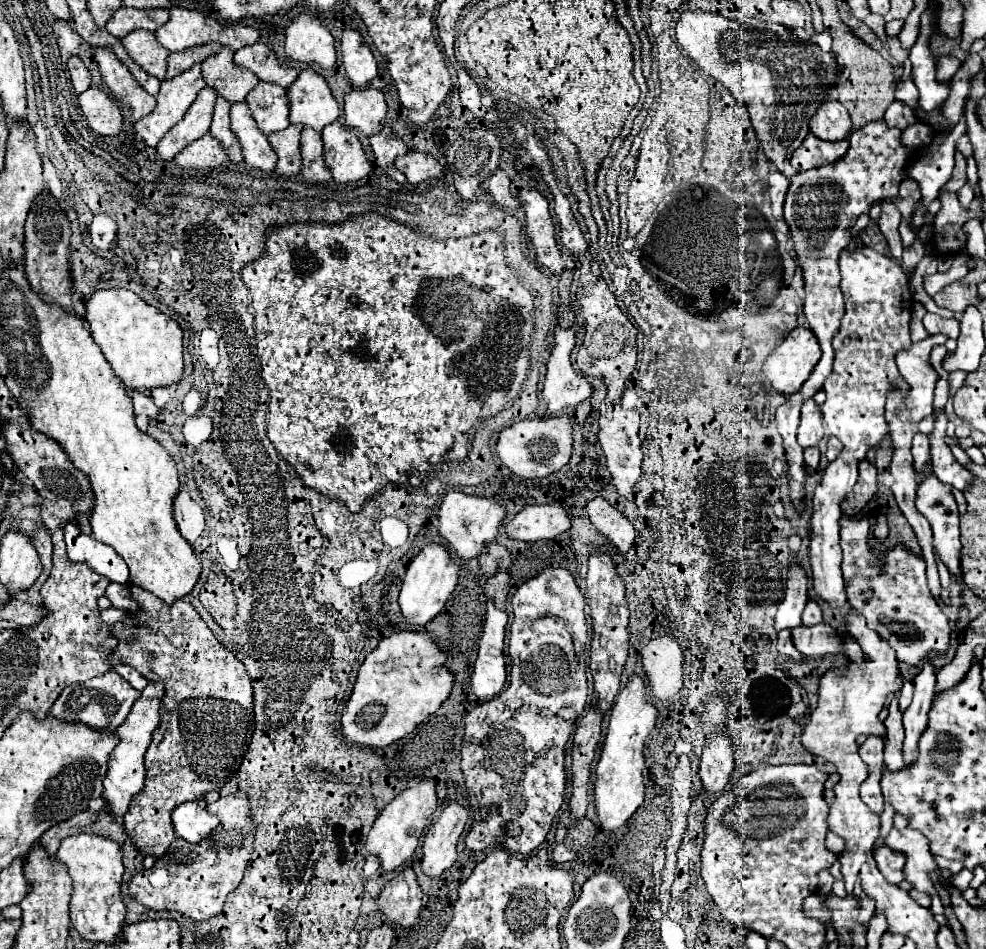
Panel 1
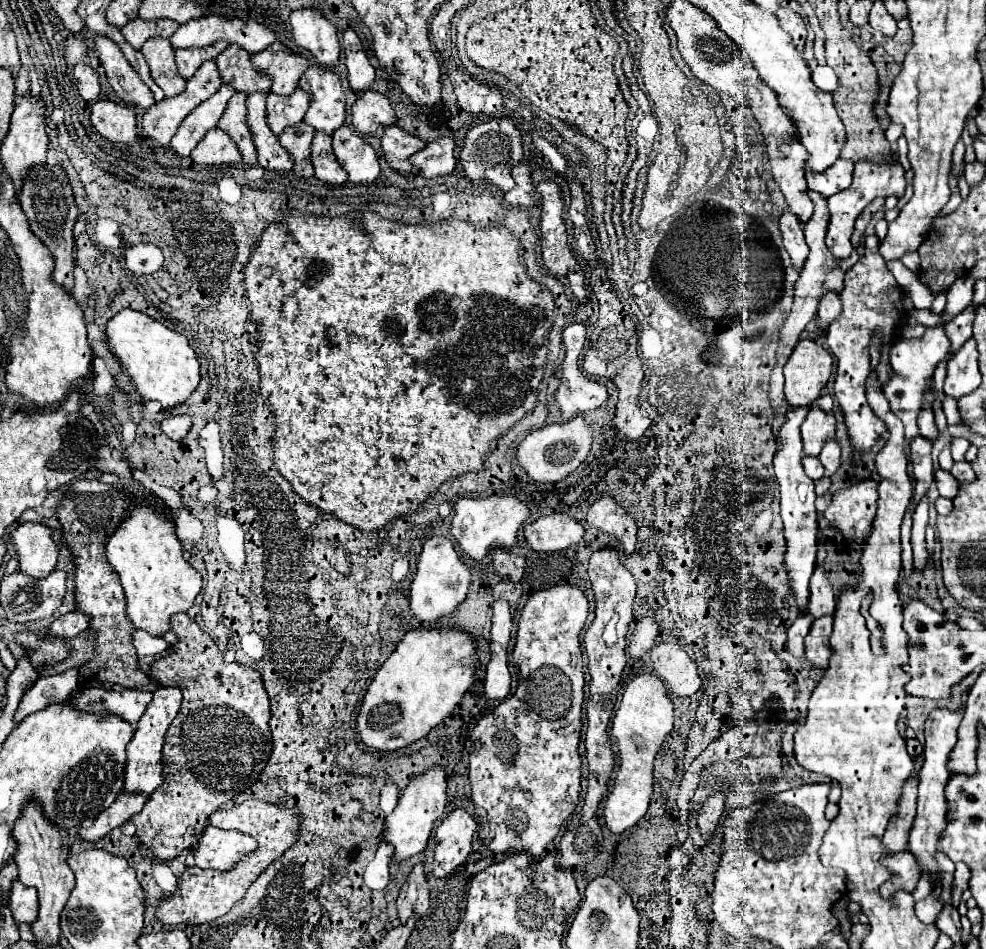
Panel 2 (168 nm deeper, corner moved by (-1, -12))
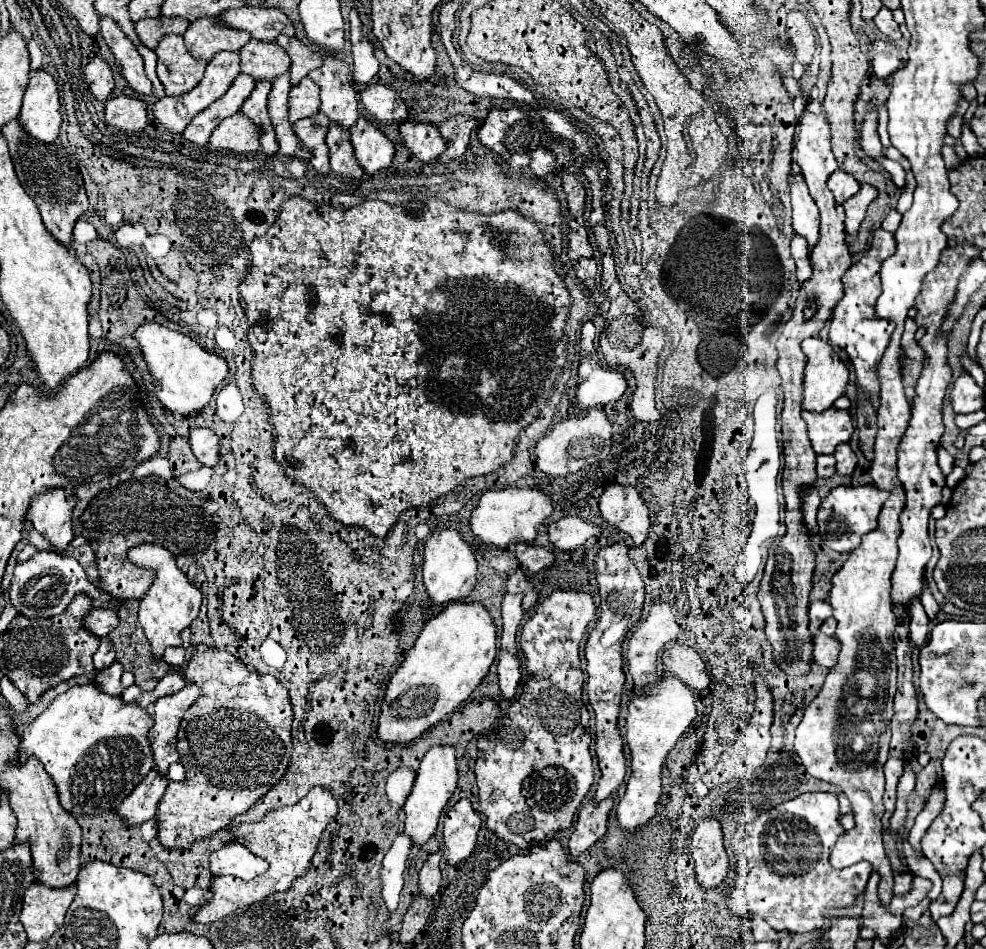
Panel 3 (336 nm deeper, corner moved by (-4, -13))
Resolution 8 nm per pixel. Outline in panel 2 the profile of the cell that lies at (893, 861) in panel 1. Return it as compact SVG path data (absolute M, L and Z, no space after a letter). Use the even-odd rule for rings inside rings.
M905 851L905 853L895 853L895 855L887 855L881 859L881 865L887 867L891 871L891 881L885 881L881 885L881 893L885 897L891 897L895 891L913 891L913 887L919 881L919 865L915 863L915 857Z

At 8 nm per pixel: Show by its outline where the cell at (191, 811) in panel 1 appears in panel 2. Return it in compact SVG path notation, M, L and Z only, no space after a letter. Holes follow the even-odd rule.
M207 825L193 847L195 865L201 869L227 871L235 861L251 853L255 847L257 847L257 841L245 833L225 831L225 829Z

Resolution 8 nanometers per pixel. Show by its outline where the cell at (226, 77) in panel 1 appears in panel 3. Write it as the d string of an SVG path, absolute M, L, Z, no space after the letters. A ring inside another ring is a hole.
M252 38L246 46L242 46L240 58L242 58L242 64L240 64L242 72L256 80L274 80L276 76L284 74L290 68L290 58L286 58L286 50L280 50L276 42L258 42Z

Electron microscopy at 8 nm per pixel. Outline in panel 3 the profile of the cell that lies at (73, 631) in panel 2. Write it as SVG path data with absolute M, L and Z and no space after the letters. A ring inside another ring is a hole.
M94 608L90 610L90 614L84 618L84 626L86 630L90 630L96 636L108 636L116 626L118 626L120 618L114 610L110 608Z

